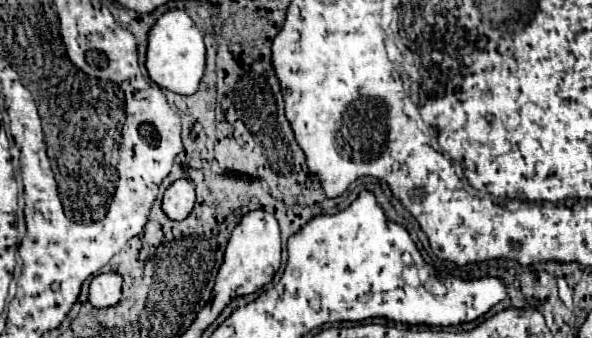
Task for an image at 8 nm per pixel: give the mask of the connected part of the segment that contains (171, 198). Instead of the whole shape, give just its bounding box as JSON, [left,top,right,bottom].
[162,179,194,221]

